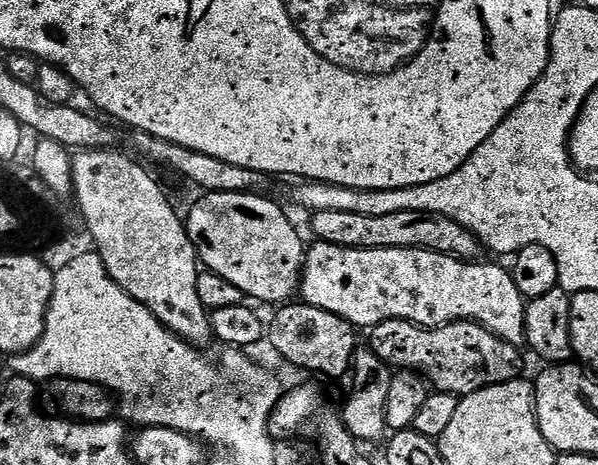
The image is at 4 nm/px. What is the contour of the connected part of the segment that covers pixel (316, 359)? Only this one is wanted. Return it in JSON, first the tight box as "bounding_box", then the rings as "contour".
{"bounding_box":[269,301,357,380],"contour":[[[291,301],[280,306],[275,320],[269,323],[269,343],[283,359],[288,359],[295,367],[303,371],[316,371],[319,375],[328,375],[331,379],[341,380],[350,372],[357,350],[355,343],[356,328],[349,321],[317,309],[302,301]]]}

